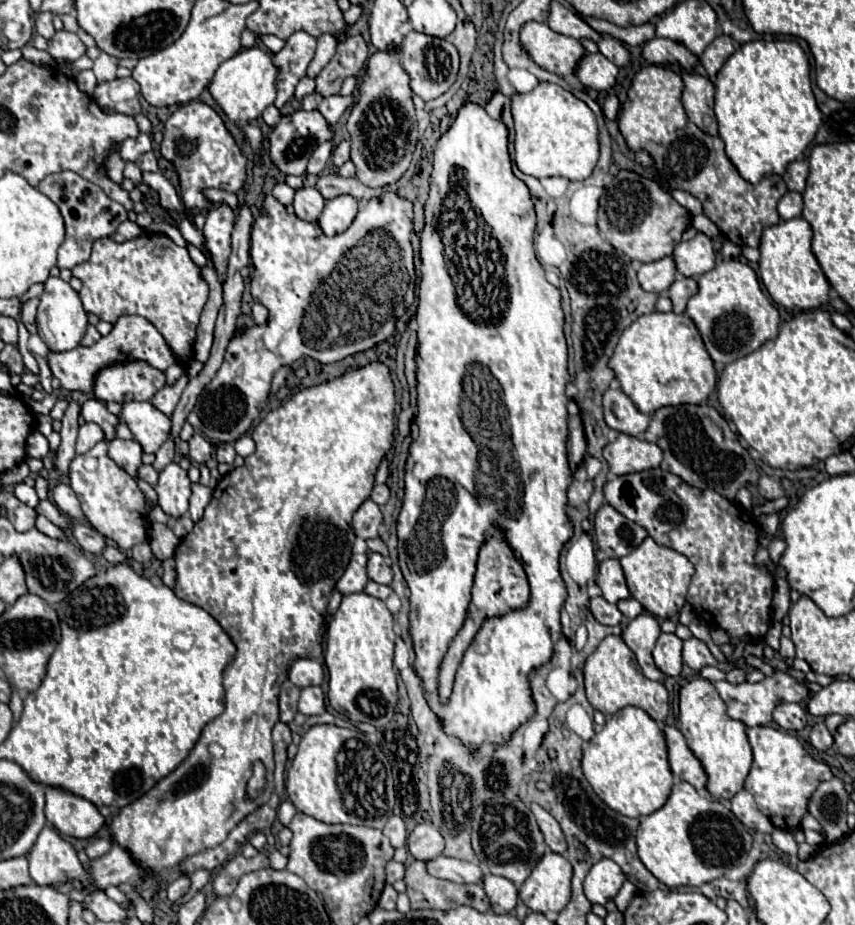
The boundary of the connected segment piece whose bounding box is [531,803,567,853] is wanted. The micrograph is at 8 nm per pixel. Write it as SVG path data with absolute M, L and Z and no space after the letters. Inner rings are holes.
M531 803L531 811L533 811L533 815L535 815L537 823L539 823L539 829L545 835L545 843L551 847L551 851L565 853L567 851L567 843L565 843L565 837L563 837L563 831L561 831L557 819L551 813L547 813L537 803Z

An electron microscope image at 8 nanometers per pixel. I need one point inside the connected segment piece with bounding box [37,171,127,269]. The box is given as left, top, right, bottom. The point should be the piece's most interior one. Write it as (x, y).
(89, 214)

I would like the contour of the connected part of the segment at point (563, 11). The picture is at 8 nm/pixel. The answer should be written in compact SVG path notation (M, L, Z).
M551 1L547 25L557 33L569 35L569 37L575 37L575 39L591 39L591 41L597 43L603 37L601 33L591 29L583 19L579 19L577 13L573 13L571 9L567 9L567 7L563 7L561 3L555 3L555 1Z

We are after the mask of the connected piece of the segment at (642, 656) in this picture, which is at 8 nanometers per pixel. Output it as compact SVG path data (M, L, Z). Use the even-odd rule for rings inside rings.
M641 613L633 621L629 621L629 625L625 627L621 637L629 645L629 649L635 653L635 657L637 657L641 669L643 669L643 675L651 681L663 683L665 675L657 669L657 665L653 661L653 655L651 655L659 633L661 633L661 627L659 627L657 619L653 615Z

